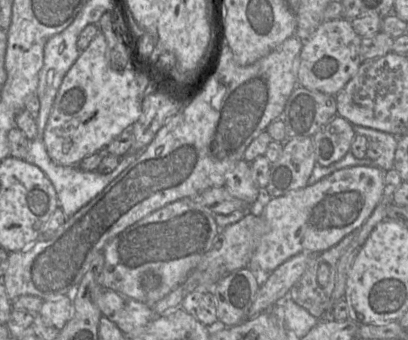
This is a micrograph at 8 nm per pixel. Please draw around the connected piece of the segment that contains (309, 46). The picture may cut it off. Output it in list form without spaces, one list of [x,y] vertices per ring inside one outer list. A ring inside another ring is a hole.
[[[351,20],[323,21],[303,43],[297,72],[298,85],[335,96],[356,74],[362,63],[361,40],[362,38],[354,31]]]

